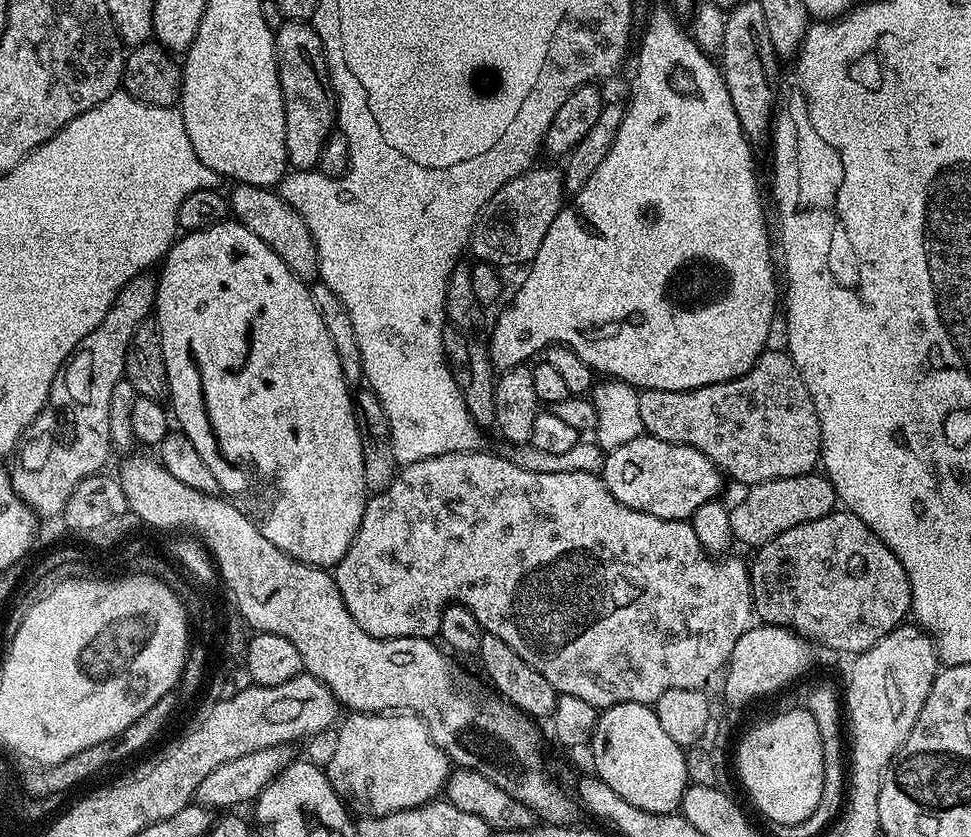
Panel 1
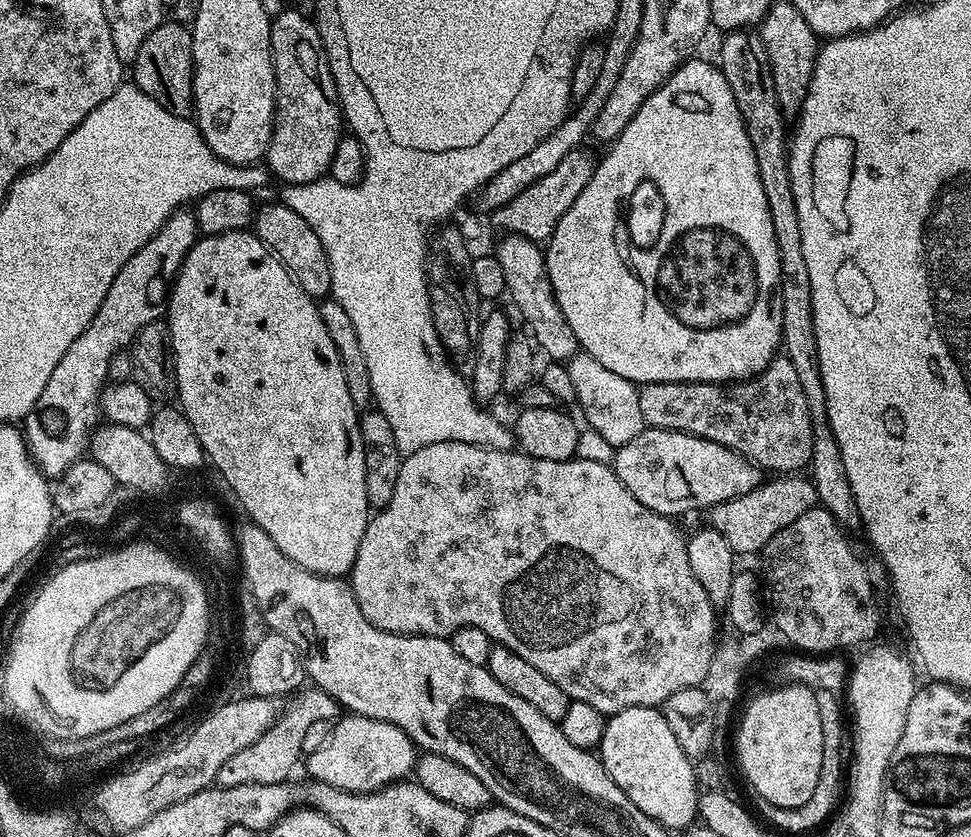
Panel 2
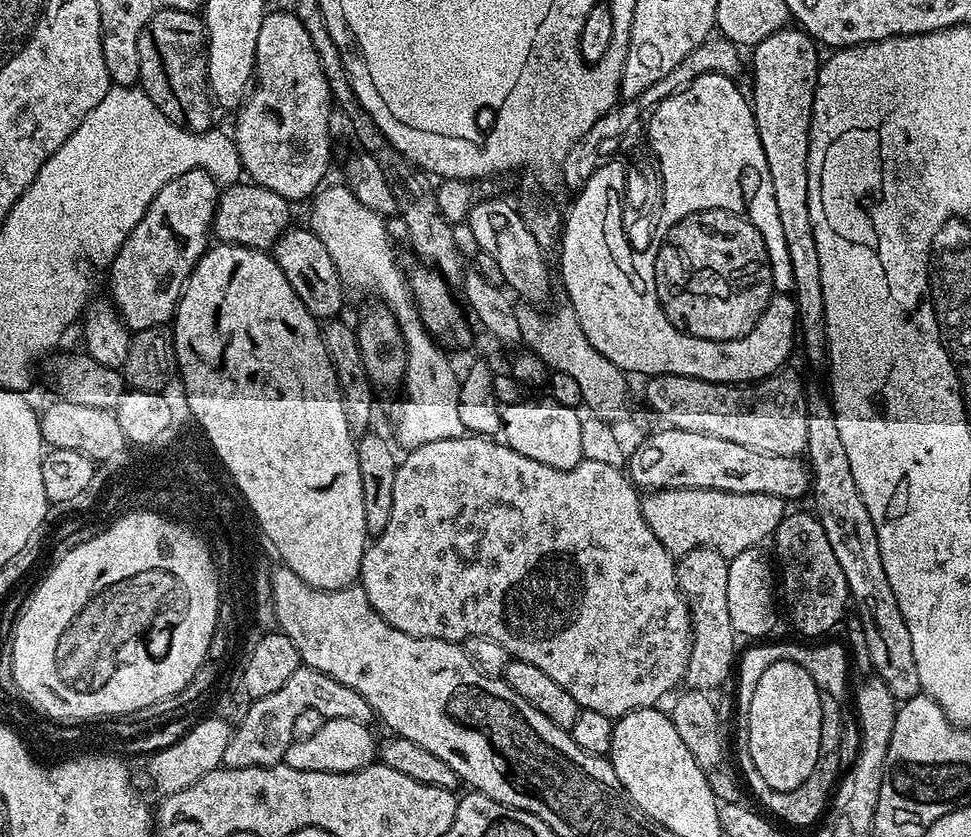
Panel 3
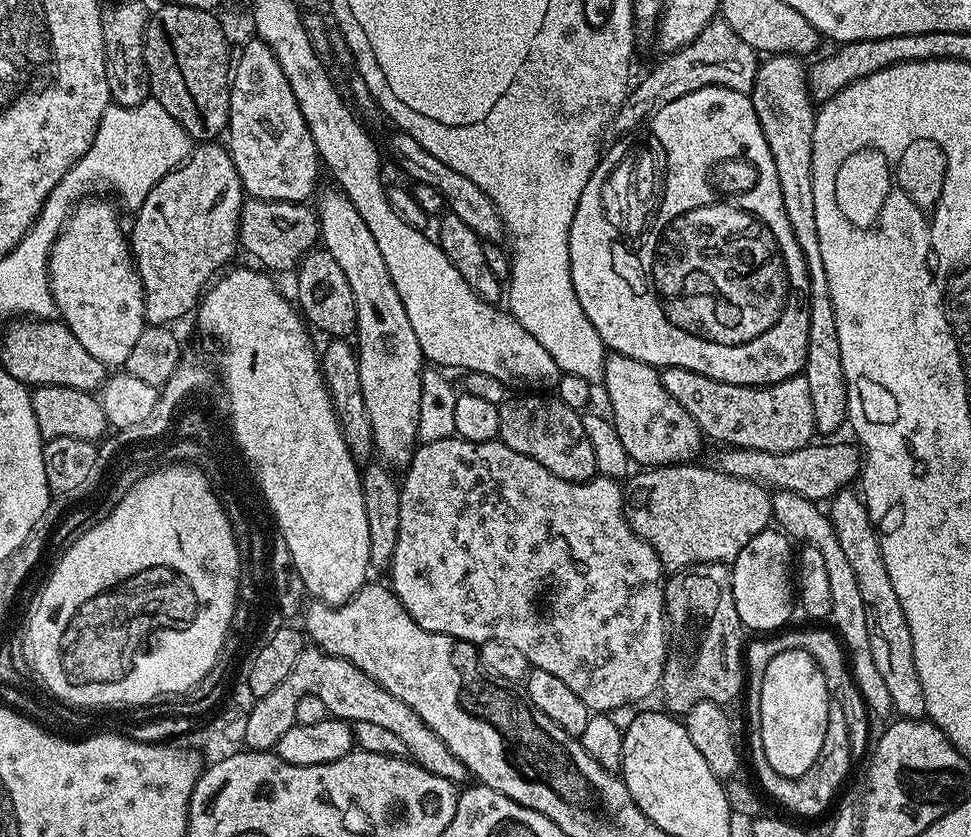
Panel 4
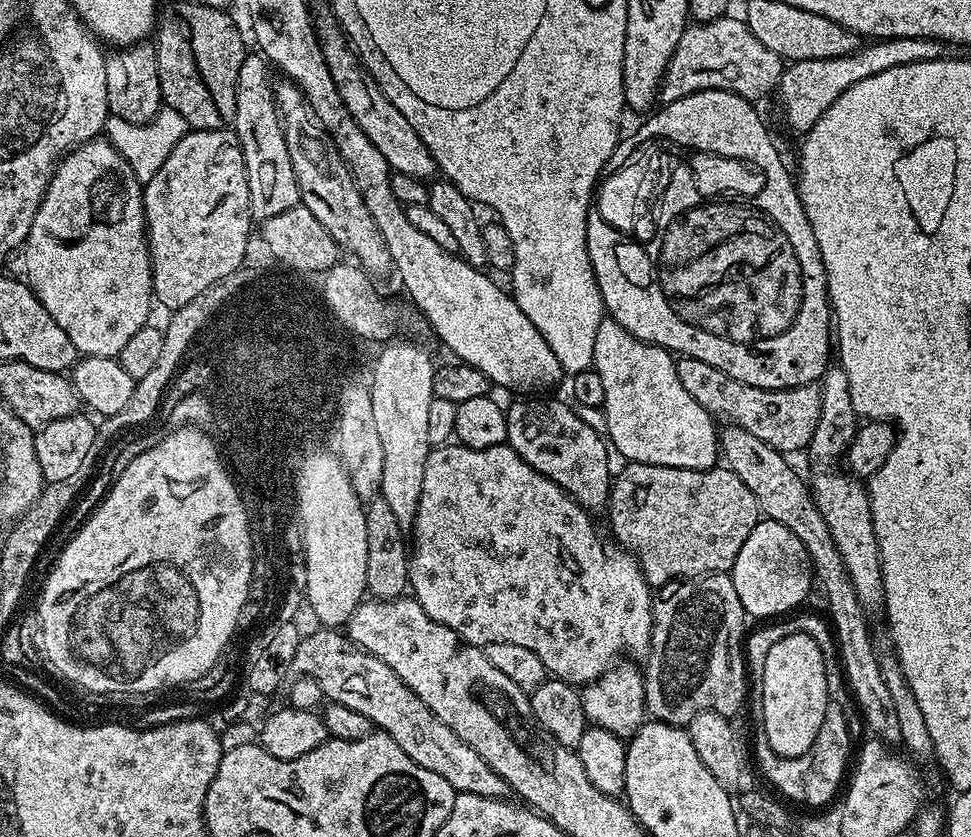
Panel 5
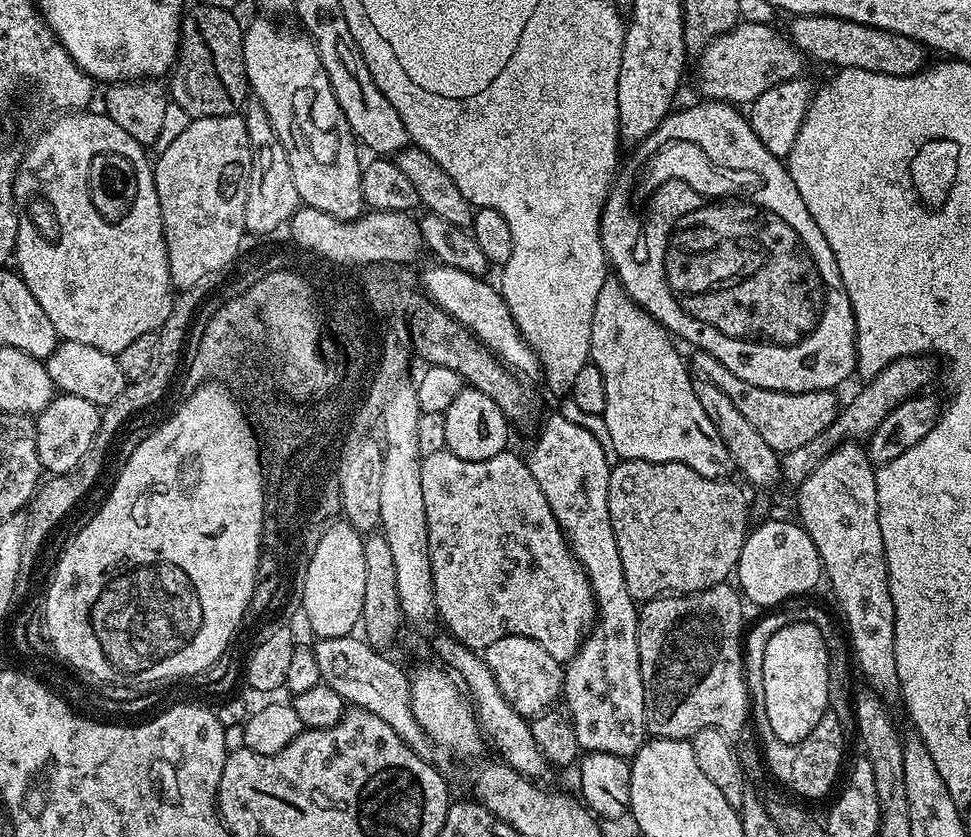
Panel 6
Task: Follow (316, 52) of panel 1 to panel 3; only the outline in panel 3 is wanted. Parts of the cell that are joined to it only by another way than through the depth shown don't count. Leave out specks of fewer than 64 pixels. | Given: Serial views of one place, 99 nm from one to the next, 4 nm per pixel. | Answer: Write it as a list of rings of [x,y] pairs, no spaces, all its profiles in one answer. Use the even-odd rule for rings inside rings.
[[[292,10],[269,11],[262,18],[262,26],[258,26],[254,83],[235,113],[234,139],[240,155],[240,166],[247,179],[251,183],[260,184],[266,190],[274,190],[274,194],[290,202],[304,199],[307,201],[325,183],[324,175],[327,174],[328,163],[332,160],[328,138],[328,118],[332,112],[334,113],[332,92],[320,69],[318,54],[306,27]]]

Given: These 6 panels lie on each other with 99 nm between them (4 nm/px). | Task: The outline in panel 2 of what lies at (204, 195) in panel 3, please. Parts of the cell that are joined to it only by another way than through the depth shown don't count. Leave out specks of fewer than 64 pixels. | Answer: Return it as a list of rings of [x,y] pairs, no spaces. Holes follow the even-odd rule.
[[[177,210],[158,231],[153,234],[144,246],[138,249],[124,266],[118,270],[114,282],[110,282],[110,290],[106,290],[106,298],[102,298],[102,306],[94,314],[90,326],[70,342],[70,350],[62,354],[58,366],[50,374],[50,382],[46,382],[42,394],[38,394],[38,402],[28,411],[22,421],[22,435],[28,446],[28,454],[33,464],[45,478],[61,476],[74,461],[85,455],[90,444],[90,437],[98,424],[98,390],[103,388],[108,380],[108,363],[110,358],[131,345],[138,330],[147,324],[157,323],[165,315],[166,301],[170,295],[172,281],[180,273],[186,254],[196,244],[198,229],[196,217],[191,211]]]

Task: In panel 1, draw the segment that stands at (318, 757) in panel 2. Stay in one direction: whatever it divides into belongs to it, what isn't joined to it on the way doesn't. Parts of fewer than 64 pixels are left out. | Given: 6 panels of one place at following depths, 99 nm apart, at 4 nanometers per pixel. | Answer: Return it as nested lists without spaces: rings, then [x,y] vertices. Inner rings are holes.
[[[352,712],[343,717],[338,728],[338,747],[334,758],[327,766],[328,780],[340,799],[353,809],[360,811],[361,817],[385,816],[403,808],[417,808],[430,804],[443,793],[448,783],[450,761],[448,755],[435,744],[418,717],[411,714],[381,714],[378,712]]]

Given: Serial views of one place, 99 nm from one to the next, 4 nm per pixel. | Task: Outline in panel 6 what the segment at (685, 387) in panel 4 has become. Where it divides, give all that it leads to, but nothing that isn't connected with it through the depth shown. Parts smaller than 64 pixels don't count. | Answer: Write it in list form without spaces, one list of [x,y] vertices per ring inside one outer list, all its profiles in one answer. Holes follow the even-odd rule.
[[[696,350],[691,353],[690,368],[695,375],[706,378],[738,406],[739,412],[747,418],[750,426],[762,434],[762,439],[769,444],[778,454],[798,450],[798,446],[806,446],[806,442],[814,442],[818,434],[822,434],[834,422],[838,411],[835,391],[826,392],[779,392],[778,390],[766,390],[762,386],[754,386],[750,382],[742,382],[738,374],[730,374],[718,358],[710,354]]]

